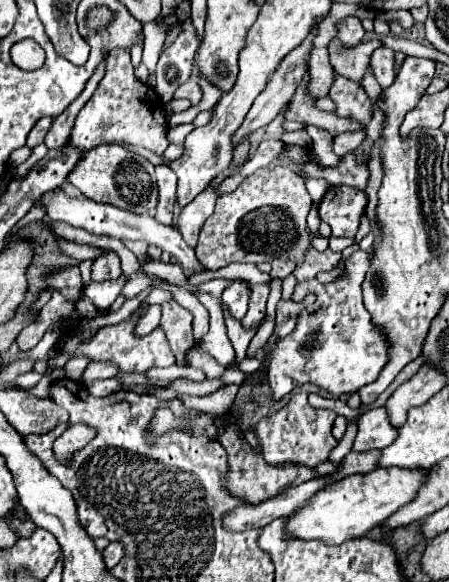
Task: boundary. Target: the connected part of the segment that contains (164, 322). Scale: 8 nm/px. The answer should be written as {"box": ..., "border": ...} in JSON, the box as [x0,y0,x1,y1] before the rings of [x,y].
{"box":[160,301,196,367],"border":[[[164,301],[160,329],[168,337],[170,349],[176,357],[176,365],[186,367],[186,353],[196,345],[192,335],[192,313],[180,307],[176,301]]]}

